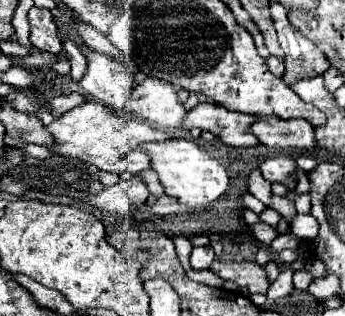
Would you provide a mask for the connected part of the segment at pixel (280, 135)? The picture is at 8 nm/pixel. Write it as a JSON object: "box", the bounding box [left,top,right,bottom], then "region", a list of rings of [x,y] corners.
{"box":[250,115,316,151],"region":[[[254,115],[256,121],[250,125],[250,131],[268,147],[298,147],[310,151],[316,147],[314,129],[304,119],[278,119],[272,115]]]}

